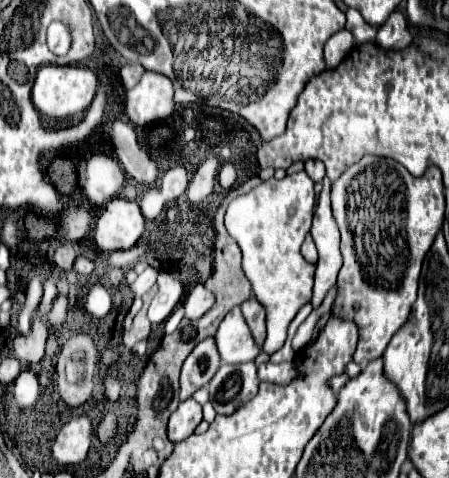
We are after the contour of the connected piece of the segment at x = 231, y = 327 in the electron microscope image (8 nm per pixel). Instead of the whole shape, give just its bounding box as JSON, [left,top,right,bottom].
[216,306,260,364]

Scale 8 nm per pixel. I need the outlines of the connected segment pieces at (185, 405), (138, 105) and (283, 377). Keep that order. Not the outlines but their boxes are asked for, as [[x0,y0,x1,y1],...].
[[168,398,202,442],[126,70,174,126],[258,362,296,384]]

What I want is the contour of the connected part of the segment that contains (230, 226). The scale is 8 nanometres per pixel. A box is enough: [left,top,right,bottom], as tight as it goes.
[226,172,316,354]

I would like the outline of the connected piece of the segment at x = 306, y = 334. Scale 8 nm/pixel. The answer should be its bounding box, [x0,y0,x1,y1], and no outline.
[294,286,336,350]

